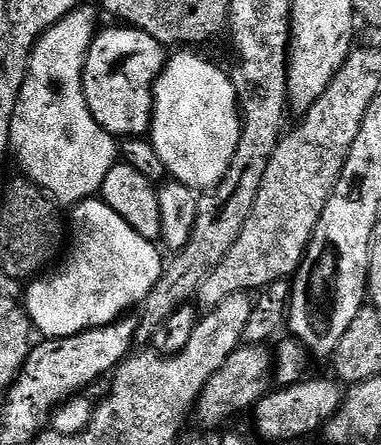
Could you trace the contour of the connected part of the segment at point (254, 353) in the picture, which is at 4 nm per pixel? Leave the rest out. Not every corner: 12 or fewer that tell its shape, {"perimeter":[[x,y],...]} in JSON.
{"perimeter":[[240,345],[193,407],[203,427],[250,412],[273,383],[273,355]]}

